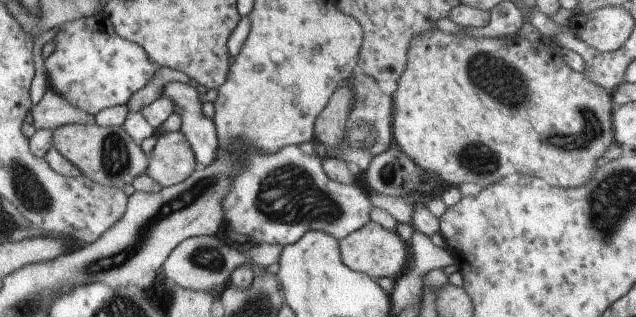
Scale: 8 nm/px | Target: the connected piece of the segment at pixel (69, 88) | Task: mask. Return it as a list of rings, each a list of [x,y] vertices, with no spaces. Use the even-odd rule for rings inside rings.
[[[108,16],[103,25],[94,22],[93,17],[65,22],[53,39],[55,49],[44,60],[48,88],[91,115],[100,114],[110,106],[126,106],[160,68],[145,48],[120,36]]]

